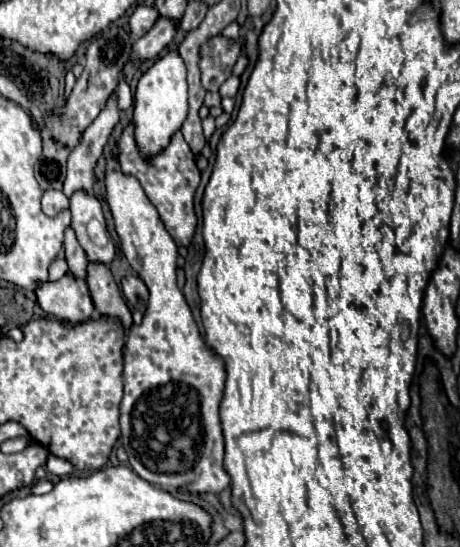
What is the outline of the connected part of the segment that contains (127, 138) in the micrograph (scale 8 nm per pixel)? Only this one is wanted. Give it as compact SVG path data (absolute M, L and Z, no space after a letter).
M132 121L124 127L120 139L118 139L118 161L120 161L120 169L126 175L132 175L140 181L140 185L146 191L146 197L150 199L150 203L158 209L160 221L164 223L164 227L168 229L168 233L172 235L172 239L178 245L188 247L196 229L196 213L194 213L194 191L200 183L200 171L196 167L194 161L194 153L188 149L188 143L184 141L182 133L174 133L172 141L168 143L168 147L164 151L160 151L156 157L144 159L140 157L138 145L134 141L134 125Z

